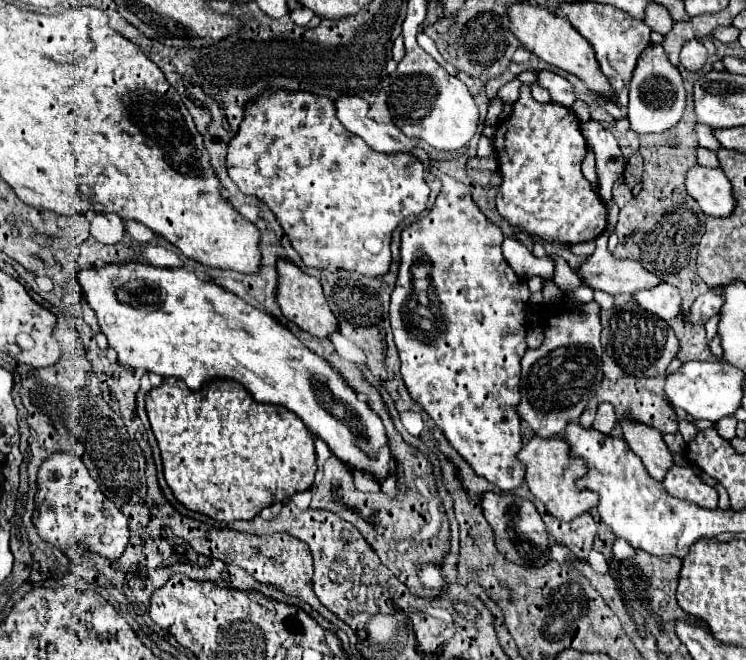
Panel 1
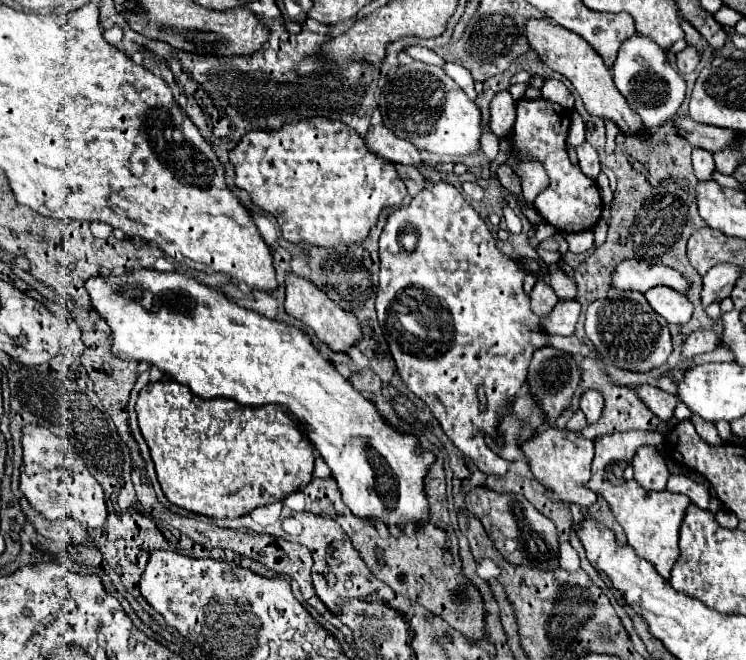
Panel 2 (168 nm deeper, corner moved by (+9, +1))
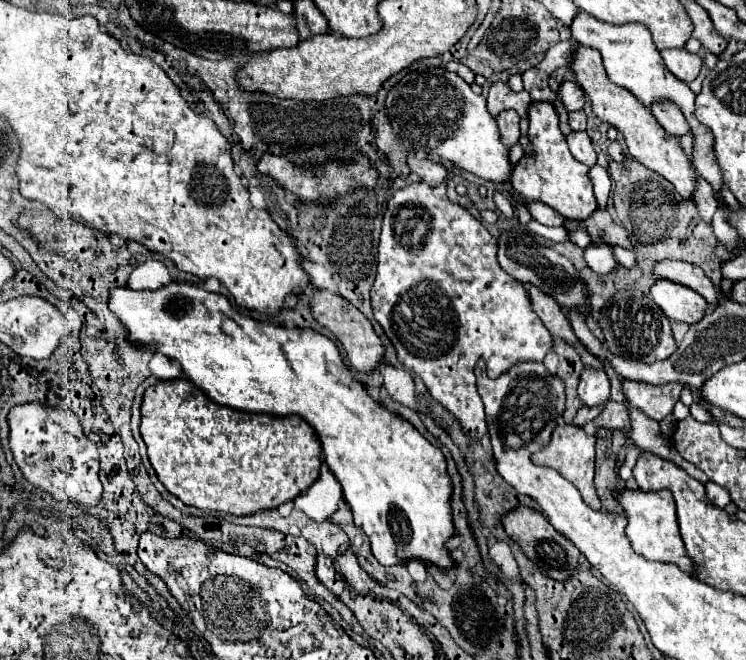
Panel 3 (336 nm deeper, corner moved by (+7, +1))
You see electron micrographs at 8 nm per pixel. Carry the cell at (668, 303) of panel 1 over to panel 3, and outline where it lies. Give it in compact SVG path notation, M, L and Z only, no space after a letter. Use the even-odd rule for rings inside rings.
M666 279L656 281L650 293L656 305L666 313L666 317L684 321L690 325L700 321L708 309L708 301L704 301L702 295L674 281L666 281Z

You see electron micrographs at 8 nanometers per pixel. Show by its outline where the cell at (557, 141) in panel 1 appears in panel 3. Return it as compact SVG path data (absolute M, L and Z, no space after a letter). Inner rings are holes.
M532 103L528 109L528 141L532 145L530 163L518 163L512 175L512 187L528 201L542 201L550 205L564 219L584 221L596 209L596 197L588 179L588 167L576 161L566 145L566 137L558 127L558 115L552 103Z

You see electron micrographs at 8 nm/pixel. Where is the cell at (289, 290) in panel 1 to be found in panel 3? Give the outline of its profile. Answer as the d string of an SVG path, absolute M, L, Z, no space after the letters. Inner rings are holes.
M316 289L314 303L312 303L312 315L316 317L316 321L320 325L324 325L330 333L334 333L338 337L338 341L344 345L344 349L348 353L348 361L352 363L352 367L356 371L372 373L378 369L378 365L382 363L382 357L384 357L384 345L378 339L378 335L374 333L370 321L356 307L352 307L350 301L346 301L344 297L336 295L336 293Z

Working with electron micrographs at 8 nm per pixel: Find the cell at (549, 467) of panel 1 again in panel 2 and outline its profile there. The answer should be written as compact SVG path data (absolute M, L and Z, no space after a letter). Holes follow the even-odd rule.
M546 429L534 435L530 441L522 443L524 455L530 459L530 469L536 481L540 481L546 489L556 493L564 503L576 503L590 507L596 501L596 493L586 489L586 481L590 479L590 463L594 457L592 441L578 437L566 429Z

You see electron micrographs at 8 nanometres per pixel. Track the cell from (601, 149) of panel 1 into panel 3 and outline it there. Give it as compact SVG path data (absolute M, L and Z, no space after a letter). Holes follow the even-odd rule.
M570 131L566 135L566 141L568 141L568 147L570 147L574 159L578 159L580 163L584 163L588 167L592 167L596 163L596 151L594 151L592 141L586 131Z

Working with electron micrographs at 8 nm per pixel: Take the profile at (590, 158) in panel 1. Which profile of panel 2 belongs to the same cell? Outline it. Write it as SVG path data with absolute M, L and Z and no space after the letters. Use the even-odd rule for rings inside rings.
M572 113L572 125L570 125L570 133L568 133L568 143L572 149L580 147L582 143L586 141L586 135L584 135L584 123L582 123L582 117L578 113Z

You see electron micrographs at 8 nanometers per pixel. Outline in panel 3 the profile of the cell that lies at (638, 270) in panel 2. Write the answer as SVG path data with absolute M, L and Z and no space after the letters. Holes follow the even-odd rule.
M666 259L664 263L658 263L654 267L654 273L664 277L664 279L678 281L682 285L688 285L688 287L696 289L708 303L720 303L724 299L730 299L730 291L724 293L724 291L716 289L712 285L712 281L706 277L706 273L700 267L696 267L696 265L690 265L690 263L684 263L684 261Z

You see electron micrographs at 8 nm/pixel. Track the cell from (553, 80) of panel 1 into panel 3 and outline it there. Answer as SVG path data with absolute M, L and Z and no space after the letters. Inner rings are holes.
M562 83L560 85L560 99L568 111L580 111L586 103L586 93L578 83Z

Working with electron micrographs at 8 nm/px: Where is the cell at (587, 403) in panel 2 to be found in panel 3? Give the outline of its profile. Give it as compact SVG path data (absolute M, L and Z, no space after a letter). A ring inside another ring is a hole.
M584 367L578 383L578 397L584 405L598 405L610 399L610 381L604 369Z

